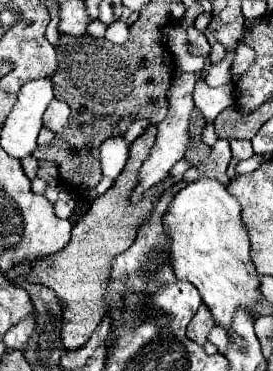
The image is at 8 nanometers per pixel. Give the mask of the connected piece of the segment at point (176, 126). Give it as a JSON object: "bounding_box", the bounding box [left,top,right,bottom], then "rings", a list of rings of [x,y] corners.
{"bounding_box":[131,73,199,203],"rings":[[[177,73],[173,77],[171,89],[169,89],[169,113],[161,123],[157,123],[157,139],[155,139],[155,145],[151,149],[151,155],[145,159],[145,163],[139,171],[139,185],[131,197],[133,203],[137,203],[147,189],[161,183],[167,177],[167,173],[171,171],[171,167],[179,159],[183,159],[185,147],[189,147],[189,121],[191,121],[191,111],[195,109],[193,89],[195,89],[197,79],[199,79],[199,73]]]}

